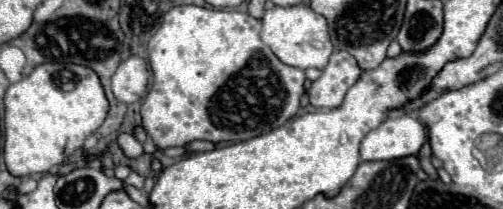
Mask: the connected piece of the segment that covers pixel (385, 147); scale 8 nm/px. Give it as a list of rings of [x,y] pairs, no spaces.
[[[390,115],[378,129],[372,129],[360,143],[360,159],[362,161],[388,161],[388,159],[398,159],[398,157],[408,157],[408,155],[418,155],[418,149],[426,141],[424,127],[418,119],[410,115]]]

